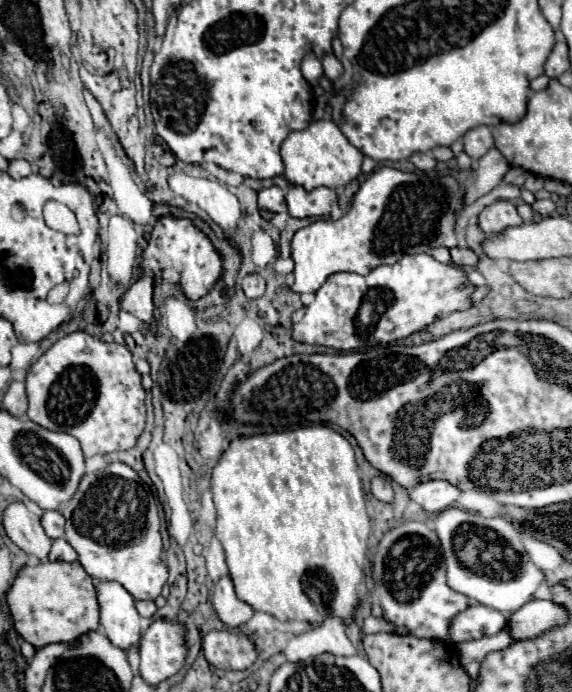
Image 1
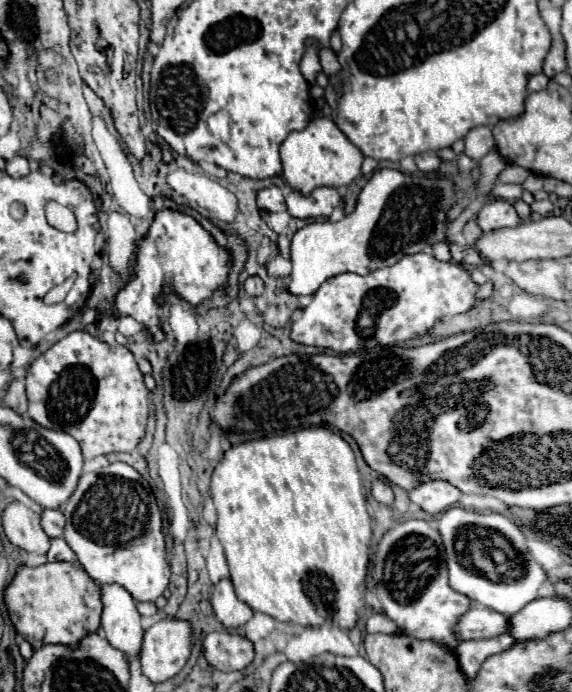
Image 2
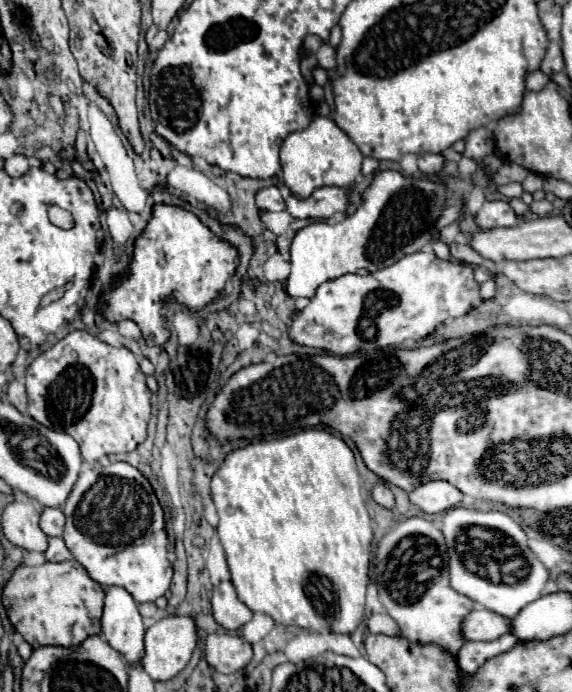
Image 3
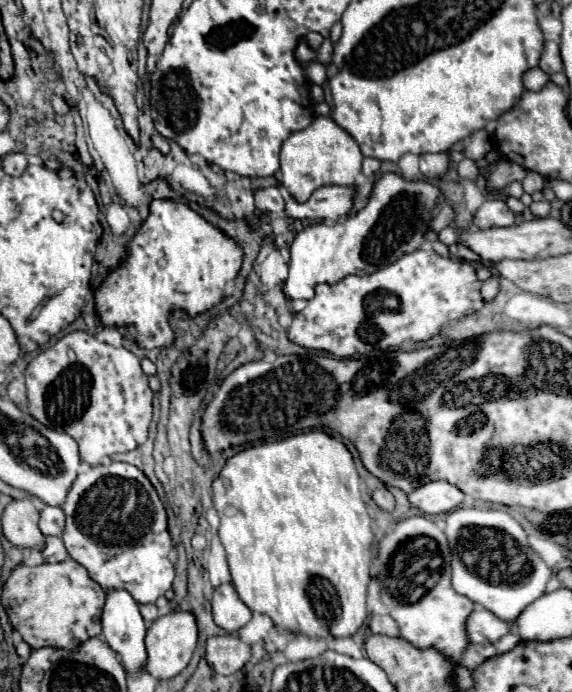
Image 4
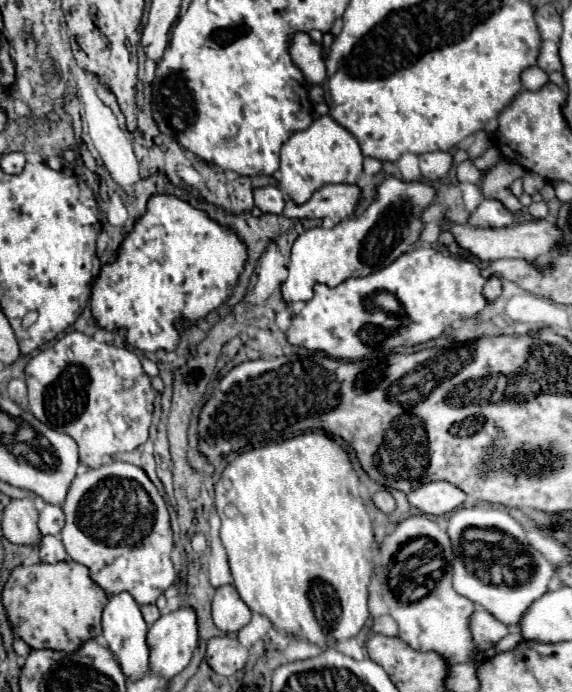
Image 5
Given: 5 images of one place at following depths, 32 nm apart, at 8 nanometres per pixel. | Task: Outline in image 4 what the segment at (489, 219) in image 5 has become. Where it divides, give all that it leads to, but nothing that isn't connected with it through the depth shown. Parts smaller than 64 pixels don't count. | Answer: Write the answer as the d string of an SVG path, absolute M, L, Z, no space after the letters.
M486 200L480 210L474 214L474 226L478 228L494 228L494 226L514 226L516 216L506 206L504 200Z

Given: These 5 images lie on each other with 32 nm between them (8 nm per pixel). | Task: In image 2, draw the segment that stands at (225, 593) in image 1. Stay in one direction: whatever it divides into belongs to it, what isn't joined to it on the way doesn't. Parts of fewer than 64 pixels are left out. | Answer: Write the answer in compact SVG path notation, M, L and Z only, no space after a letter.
M222 578L212 592L212 608L216 618L226 626L226 628L240 628L252 618L252 608L244 604L242 600L236 598L234 586L230 578Z

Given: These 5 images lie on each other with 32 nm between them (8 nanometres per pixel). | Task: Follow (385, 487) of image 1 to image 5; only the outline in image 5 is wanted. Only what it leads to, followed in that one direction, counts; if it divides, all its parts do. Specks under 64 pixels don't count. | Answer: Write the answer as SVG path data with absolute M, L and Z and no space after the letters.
M382 488L382 490L374 492L372 500L374 500L374 504L376 504L384 514L392 514L392 512L394 512L394 508L396 508L396 502L394 502L392 494L390 494L386 488Z

